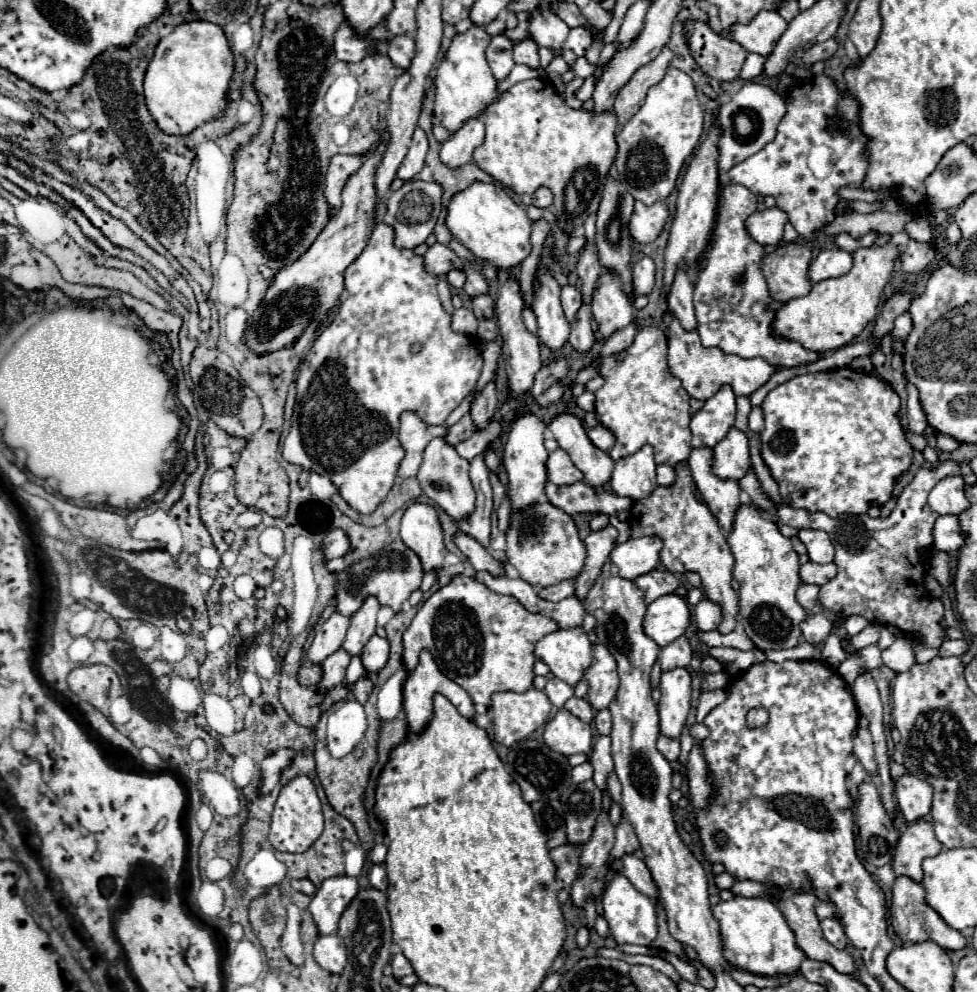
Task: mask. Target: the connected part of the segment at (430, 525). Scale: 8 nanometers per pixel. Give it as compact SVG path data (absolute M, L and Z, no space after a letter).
M411 503L403 513L399 537L409 549L413 549L419 555L425 571L441 569L447 549L443 543L439 511L433 505Z

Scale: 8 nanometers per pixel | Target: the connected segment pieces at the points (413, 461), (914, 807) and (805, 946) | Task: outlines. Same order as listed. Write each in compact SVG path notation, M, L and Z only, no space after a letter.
M407 411L401 415L401 427L399 427L399 441L405 447L405 459L401 461L399 467L399 477L407 479L411 475L417 475L417 469L421 465L423 459L423 451L429 445L429 441L433 437L439 437L447 433L445 427L437 427L437 425L427 425L419 413L415 411Z
M905 773L895 781L895 797L899 803L901 815L905 817L907 823L911 823L929 815L933 785L911 773Z
M767 889L771 893L771 897L775 899L777 907L781 909L781 913L785 915L791 931L795 933L797 937L797 945L805 951L805 955L809 959L819 959L819 961L829 961L837 971L841 973L857 973L857 965L853 961L853 957L849 955L849 951L839 951L835 949L825 937L823 937L823 931L819 929L819 919L817 919L817 913L815 913L815 905L819 901L817 893L813 889L803 889L803 893L787 893L783 889Z

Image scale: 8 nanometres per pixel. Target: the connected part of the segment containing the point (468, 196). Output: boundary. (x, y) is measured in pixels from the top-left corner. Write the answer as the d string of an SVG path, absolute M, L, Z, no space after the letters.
M473 183L457 193L449 203L447 227L461 243L465 243L477 259L489 261L499 269L521 265L531 255L531 229L533 221L525 209L517 205L505 191L493 183Z

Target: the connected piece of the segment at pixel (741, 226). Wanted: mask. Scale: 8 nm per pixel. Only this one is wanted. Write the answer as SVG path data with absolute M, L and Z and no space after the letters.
M727 183L723 187L705 269L697 277L693 295L699 337L705 347L717 347L725 353L735 353L739 357L763 357L777 367L801 367L817 361L821 353L803 349L799 341L783 341L783 337L775 337L775 331L771 329L771 321L775 321L775 309L771 309L773 297L767 289L767 279L761 273L765 247L759 245L745 227L747 217L755 209L755 195L747 187L735 183Z

